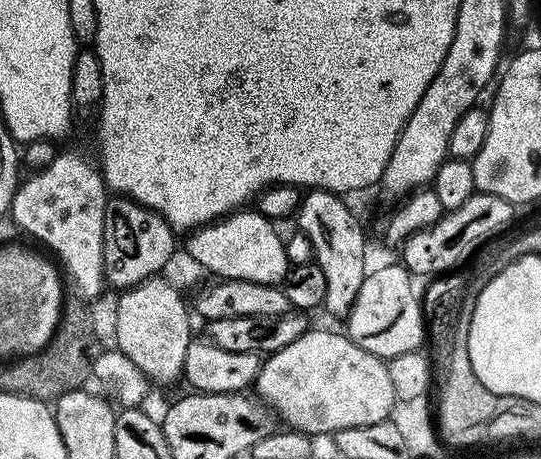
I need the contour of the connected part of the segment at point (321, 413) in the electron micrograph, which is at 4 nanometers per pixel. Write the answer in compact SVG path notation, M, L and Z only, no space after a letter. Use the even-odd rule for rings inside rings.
M317 328L307 330L300 340L292 340L288 348L280 348L280 352L269 355L258 371L255 387L287 427L311 436L330 436L342 429L385 423L396 405L392 380L388 380L388 368L383 359L372 352L364 352L364 348L360 348L345 333L333 334L330 330Z

